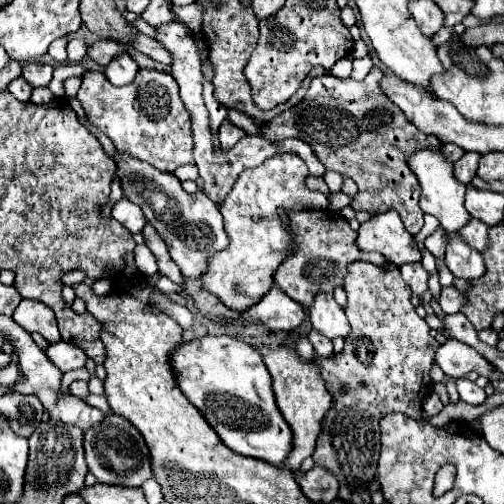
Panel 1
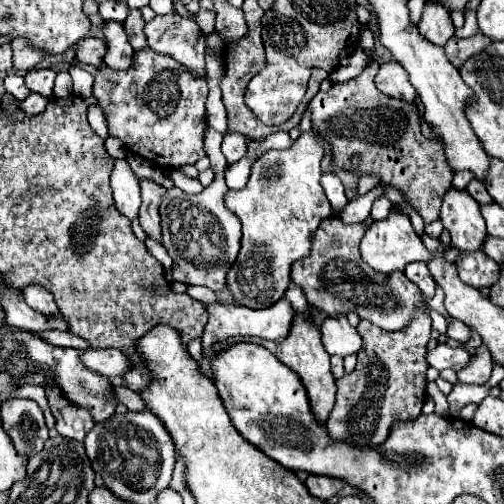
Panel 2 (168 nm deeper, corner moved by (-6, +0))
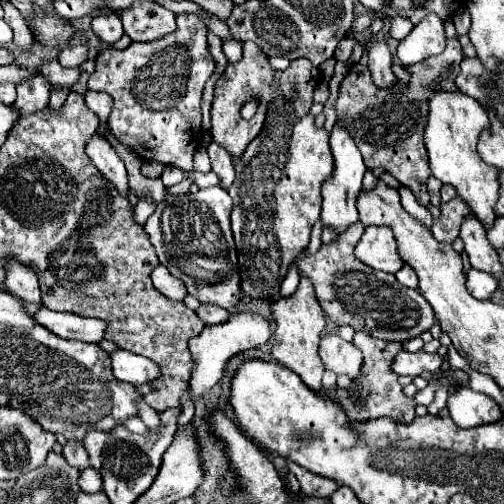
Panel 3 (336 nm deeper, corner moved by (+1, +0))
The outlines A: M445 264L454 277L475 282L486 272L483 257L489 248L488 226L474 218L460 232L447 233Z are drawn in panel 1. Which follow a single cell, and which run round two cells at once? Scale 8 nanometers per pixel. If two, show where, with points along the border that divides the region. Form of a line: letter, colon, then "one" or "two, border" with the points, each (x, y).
A: two, border (459, 233), (458, 235), (465, 243), (482, 253)

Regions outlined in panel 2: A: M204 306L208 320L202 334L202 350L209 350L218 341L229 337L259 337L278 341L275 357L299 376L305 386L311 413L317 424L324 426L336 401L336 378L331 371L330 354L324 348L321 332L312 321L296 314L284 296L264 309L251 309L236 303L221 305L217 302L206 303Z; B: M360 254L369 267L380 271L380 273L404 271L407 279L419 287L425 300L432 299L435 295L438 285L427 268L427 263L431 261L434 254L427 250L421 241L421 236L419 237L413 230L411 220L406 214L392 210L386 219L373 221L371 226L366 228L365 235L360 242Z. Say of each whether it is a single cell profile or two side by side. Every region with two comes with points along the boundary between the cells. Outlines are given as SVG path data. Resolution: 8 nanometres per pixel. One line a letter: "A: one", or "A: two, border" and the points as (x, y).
A: two, border (296, 314), (292, 319), (290, 329), (278, 341)
B: two, border (426, 263), (424, 261), (414, 261), (408, 264), (404, 270)

